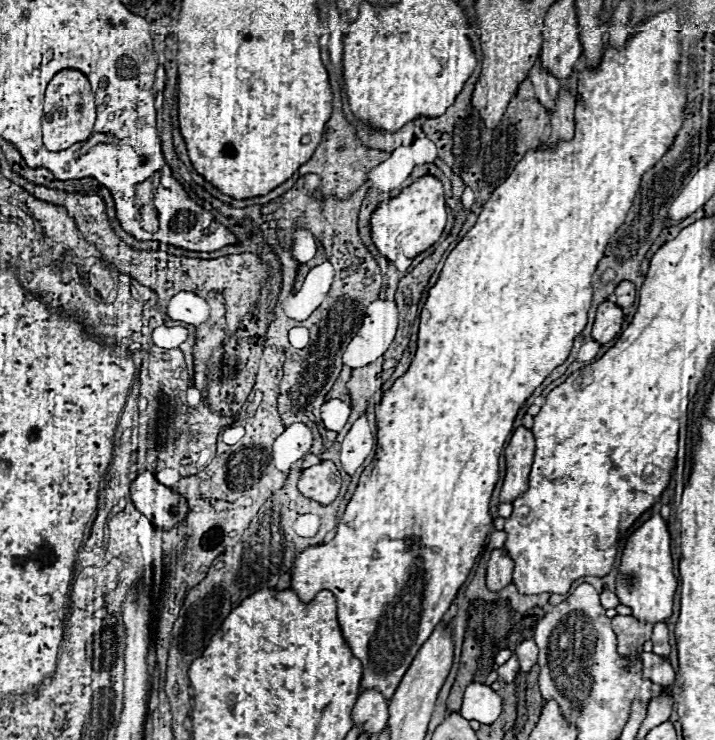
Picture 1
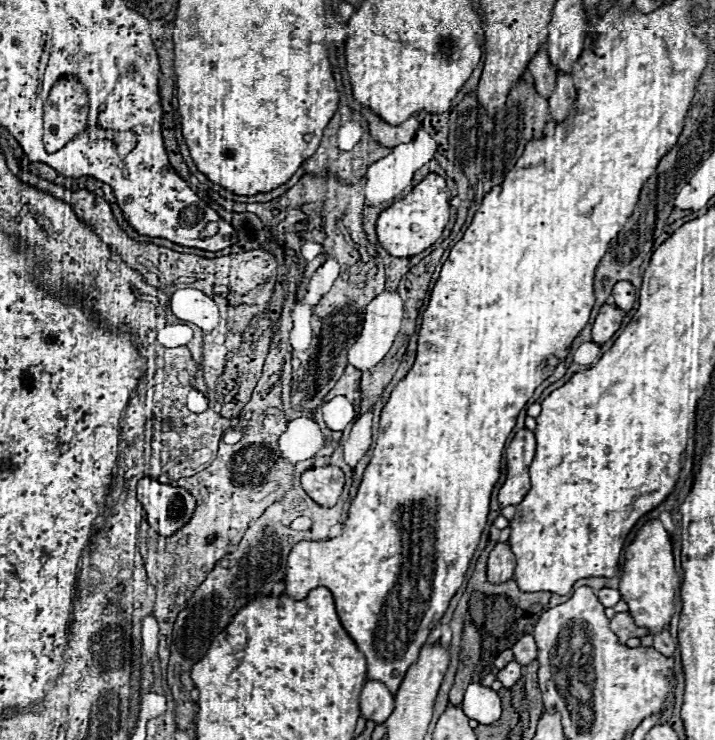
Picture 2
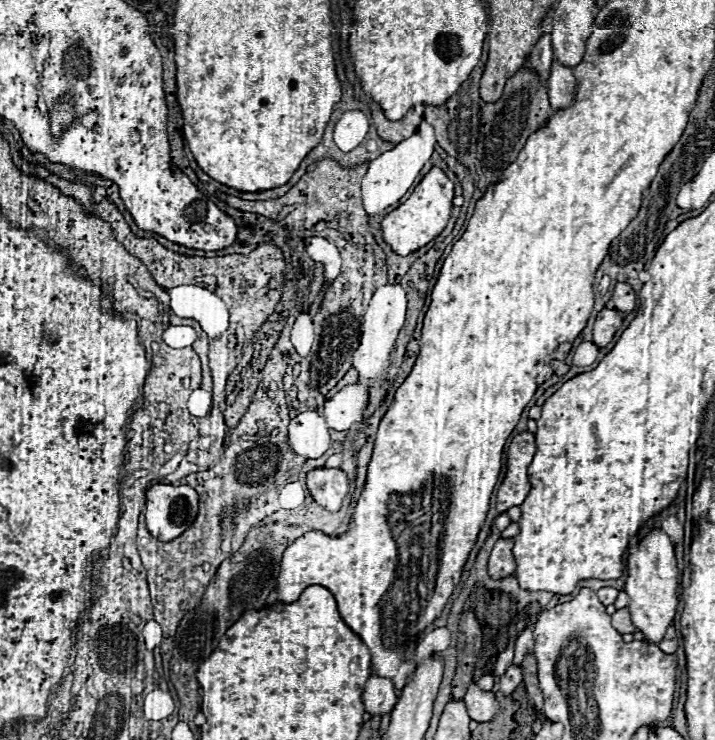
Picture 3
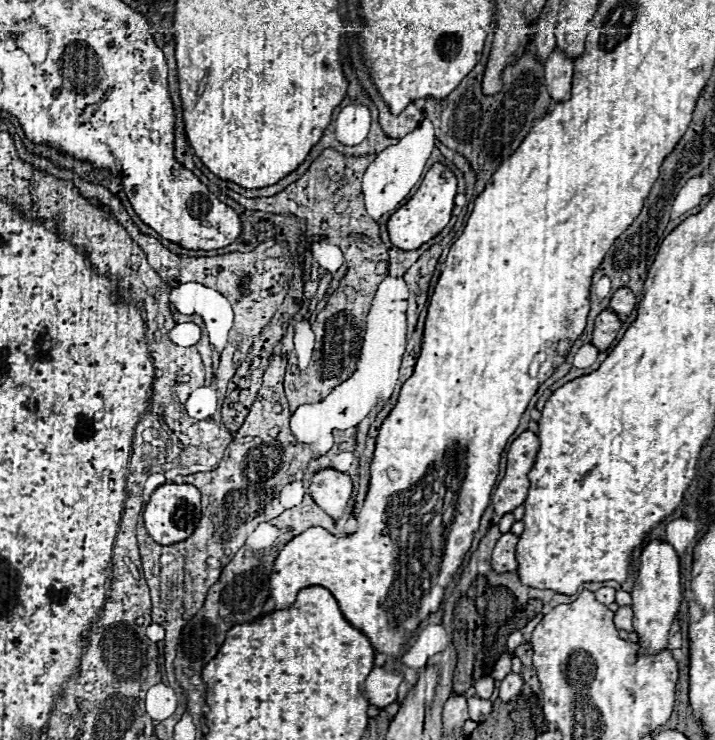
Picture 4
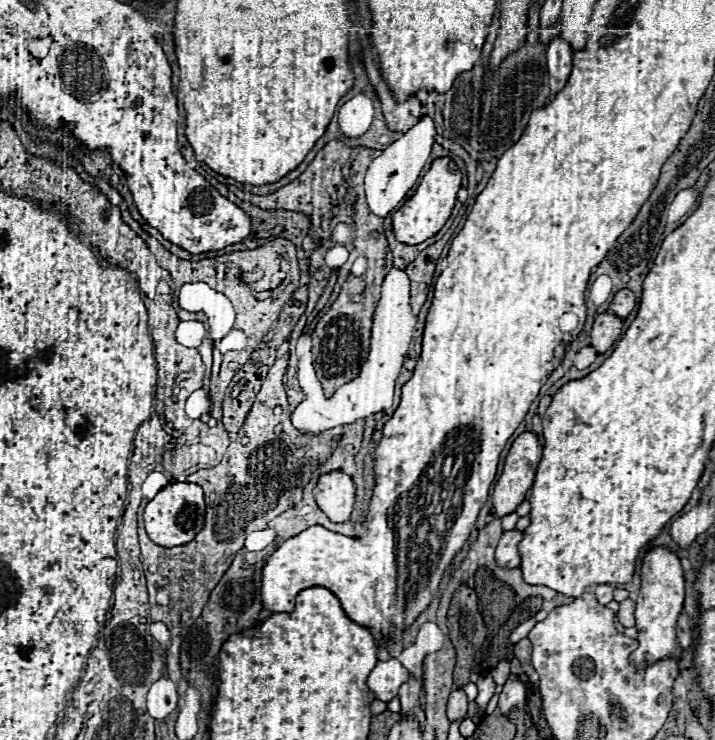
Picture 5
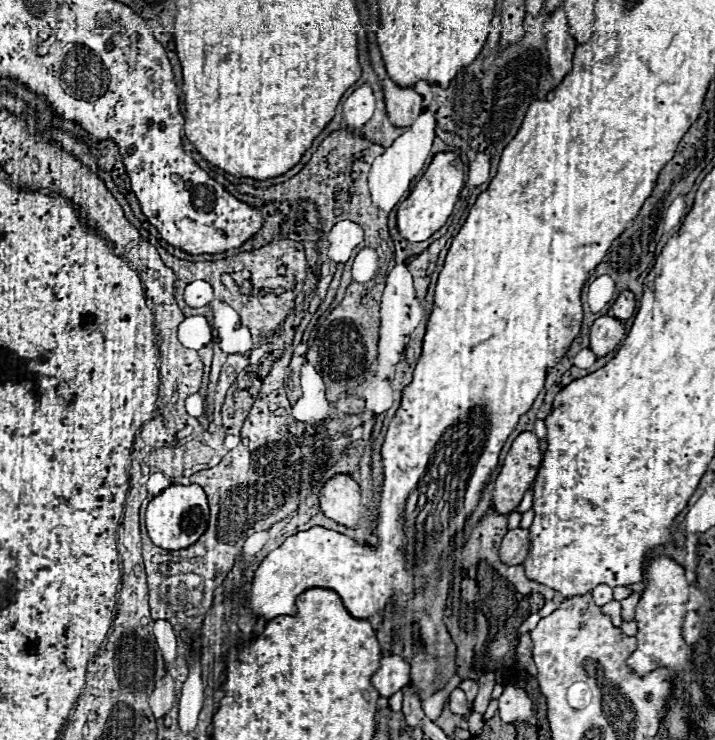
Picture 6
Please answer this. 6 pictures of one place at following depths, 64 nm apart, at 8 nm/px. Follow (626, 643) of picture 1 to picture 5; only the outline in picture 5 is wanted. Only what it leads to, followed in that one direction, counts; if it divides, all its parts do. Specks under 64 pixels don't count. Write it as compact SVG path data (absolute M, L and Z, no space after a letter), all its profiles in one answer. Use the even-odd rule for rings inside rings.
M628 598L620 604L620 610L618 610L618 620L624 624L624 626L634 626L634 600Z

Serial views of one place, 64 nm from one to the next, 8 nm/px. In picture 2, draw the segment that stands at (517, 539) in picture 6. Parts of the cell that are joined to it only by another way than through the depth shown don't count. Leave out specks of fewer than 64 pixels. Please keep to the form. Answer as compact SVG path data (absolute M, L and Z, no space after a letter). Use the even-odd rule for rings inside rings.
M506 542L496 544L496 548L490 552L490 560L488 560L488 580L492 584L502 584L514 576L514 568L516 568L516 558L514 558L510 546Z

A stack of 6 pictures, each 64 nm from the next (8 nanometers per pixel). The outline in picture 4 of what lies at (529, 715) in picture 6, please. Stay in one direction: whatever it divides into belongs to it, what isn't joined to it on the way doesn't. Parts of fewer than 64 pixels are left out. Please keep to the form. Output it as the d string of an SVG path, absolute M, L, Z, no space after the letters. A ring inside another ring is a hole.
M510 672L510 674L508 674L508 676L502 680L502 684L500 684L500 700L502 700L504 704L518 700L518 696L520 696L520 692L522 692L522 686L524 686L524 682L522 682L522 676L520 676L520 674L514 674L514 672Z

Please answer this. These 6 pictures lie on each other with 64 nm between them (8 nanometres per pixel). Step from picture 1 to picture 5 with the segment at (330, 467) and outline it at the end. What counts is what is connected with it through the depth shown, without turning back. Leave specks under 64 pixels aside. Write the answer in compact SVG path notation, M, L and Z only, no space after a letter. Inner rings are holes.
M330 472L320 476L314 488L314 496L320 510L332 522L338 522L338 524L350 522L354 502L356 502L356 486L348 474Z

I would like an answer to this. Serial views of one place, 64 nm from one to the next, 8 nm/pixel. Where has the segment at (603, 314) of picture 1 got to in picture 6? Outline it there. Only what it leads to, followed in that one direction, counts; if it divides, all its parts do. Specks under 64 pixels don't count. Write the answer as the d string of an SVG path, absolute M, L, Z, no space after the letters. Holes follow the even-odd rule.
M600 316L590 328L590 350L596 356L610 354L626 336L624 324L612 316Z

